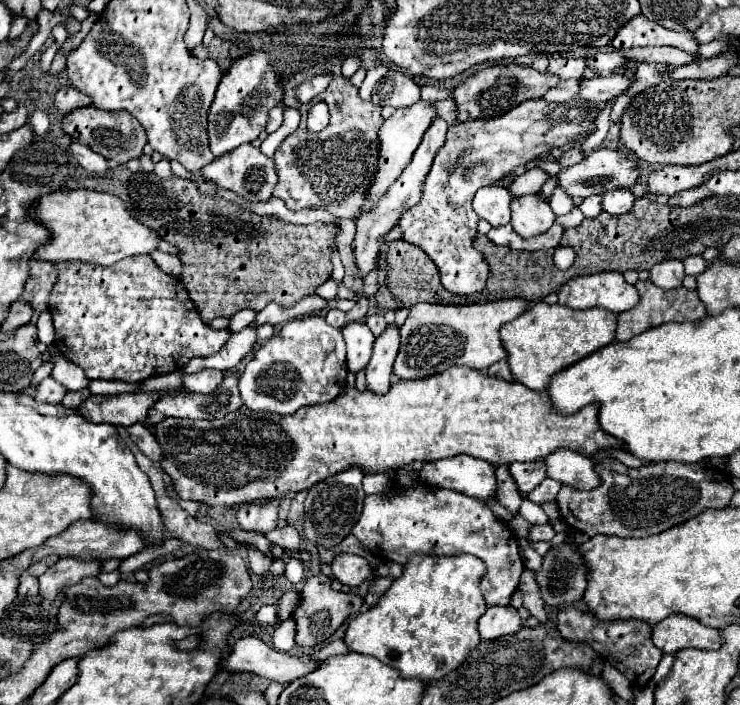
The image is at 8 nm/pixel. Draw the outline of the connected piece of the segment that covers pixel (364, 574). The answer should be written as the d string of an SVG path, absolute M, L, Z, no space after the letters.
M338 554L332 560L332 574L344 586L350 586L350 588L356 588L362 582L374 578L370 562L362 556L352 556L352 554Z

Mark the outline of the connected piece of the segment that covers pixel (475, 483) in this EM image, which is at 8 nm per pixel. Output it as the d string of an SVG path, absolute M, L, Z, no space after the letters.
M454 456L446 460L434 460L426 462L422 466L420 480L438 486L448 488L460 494L466 494L470 498L478 498L482 502L494 500L496 494L496 466L482 462L472 456Z

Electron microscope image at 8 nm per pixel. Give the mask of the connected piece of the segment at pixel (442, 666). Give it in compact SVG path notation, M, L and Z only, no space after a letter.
M414 554L410 562L404 564L404 572L400 578L392 582L392 586L384 592L376 606L368 612L358 614L346 628L344 642L352 652L368 654L378 658L380 662L400 670L404 678L422 678L422 680L438 680L446 676L450 670L456 670L470 648L480 644L478 634L478 618L486 612L486 602L480 590L480 580L484 576L484 564L468 554L446 556L446 558L430 558L426 554Z

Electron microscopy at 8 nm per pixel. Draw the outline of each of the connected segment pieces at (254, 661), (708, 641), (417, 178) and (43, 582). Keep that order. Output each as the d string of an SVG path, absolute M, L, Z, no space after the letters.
M256 636L240 638L232 652L222 662L222 668L232 672L252 672L272 682L280 682L288 686L296 678L306 676L308 672L320 666L318 660L310 656L290 656L286 652L278 652L264 644Z
M672 614L658 622L652 628L652 640L654 646L666 654L676 654L684 648L718 650L722 646L720 630L704 626L684 614Z
M436 118L430 126L430 130L426 130L418 150L414 152L410 164L402 170L402 174L398 176L398 180L394 182L394 186L390 186L390 190L386 190L386 194L374 204L368 208L368 212L364 212L358 220L356 220L356 238L354 238L354 260L356 260L356 266L360 270L360 278L364 280L374 268L376 268L376 258L380 254L380 246L382 246L382 238L398 224L398 218L402 218L402 214L412 208L420 196L422 196L422 190L424 190L424 180L426 180L426 174L430 172L430 166L432 166L432 160L436 156L436 152L444 146L446 142L446 130L448 130L448 124L442 120L442 118Z
M60 558L50 570L46 570L40 580L40 594L48 600L68 584L76 584L86 576L98 576L102 570L102 562L82 562L80 558Z

